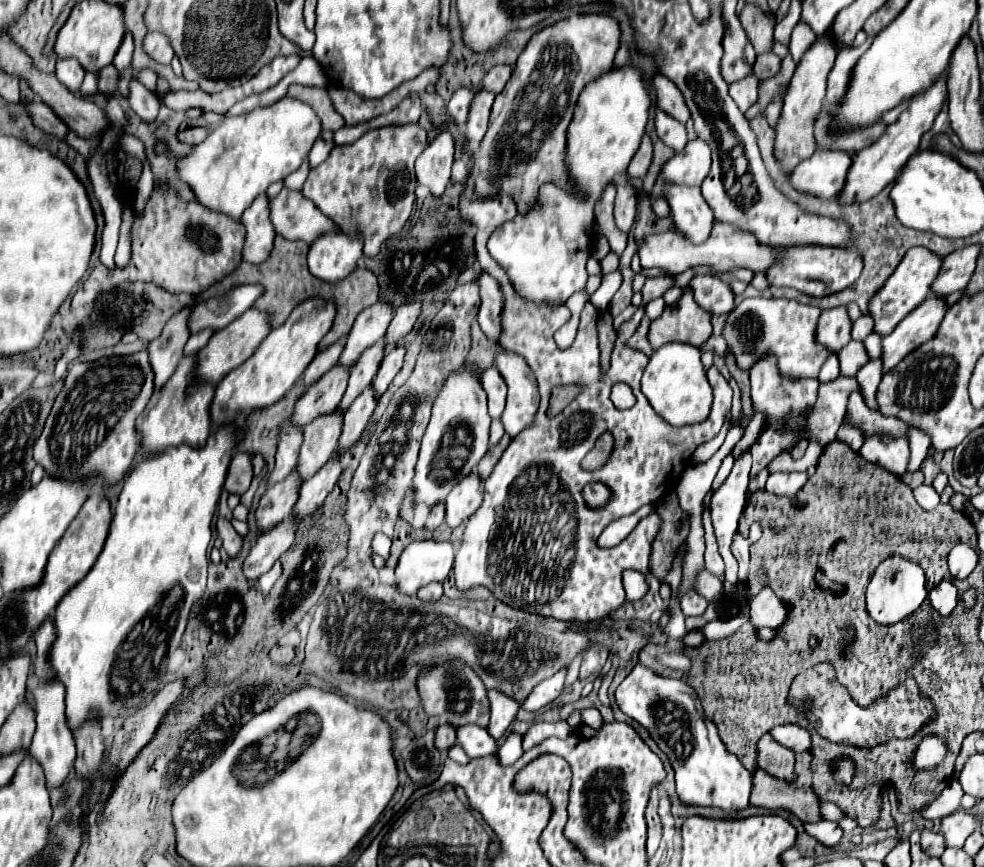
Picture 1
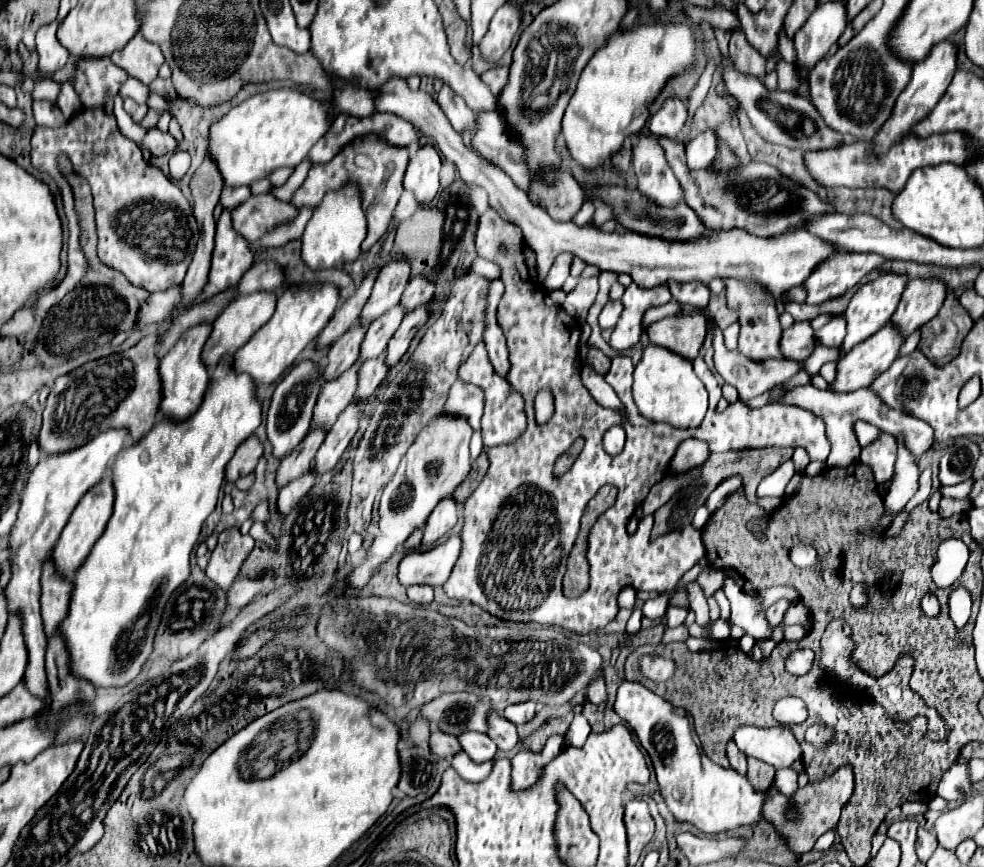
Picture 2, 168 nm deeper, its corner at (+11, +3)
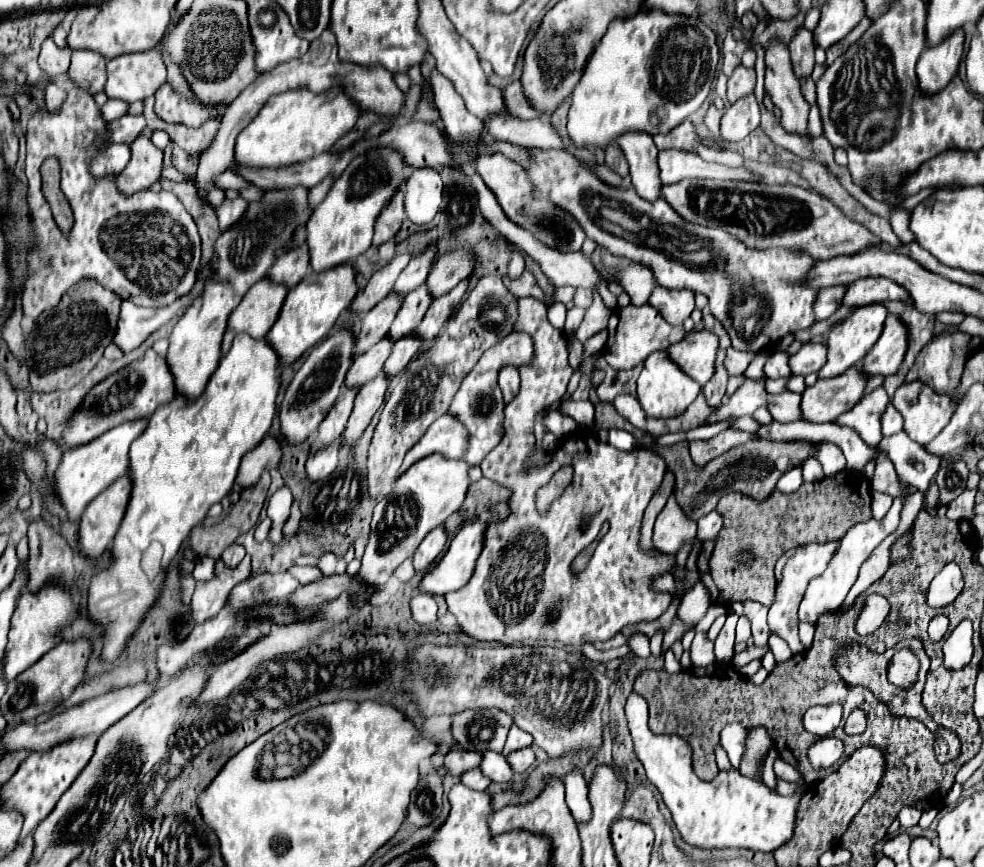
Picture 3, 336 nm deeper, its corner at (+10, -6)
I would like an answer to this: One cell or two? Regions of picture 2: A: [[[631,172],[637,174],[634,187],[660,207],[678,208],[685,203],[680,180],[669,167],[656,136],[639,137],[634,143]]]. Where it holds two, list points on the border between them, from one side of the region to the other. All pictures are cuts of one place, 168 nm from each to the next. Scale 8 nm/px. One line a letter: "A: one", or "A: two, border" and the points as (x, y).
A: one

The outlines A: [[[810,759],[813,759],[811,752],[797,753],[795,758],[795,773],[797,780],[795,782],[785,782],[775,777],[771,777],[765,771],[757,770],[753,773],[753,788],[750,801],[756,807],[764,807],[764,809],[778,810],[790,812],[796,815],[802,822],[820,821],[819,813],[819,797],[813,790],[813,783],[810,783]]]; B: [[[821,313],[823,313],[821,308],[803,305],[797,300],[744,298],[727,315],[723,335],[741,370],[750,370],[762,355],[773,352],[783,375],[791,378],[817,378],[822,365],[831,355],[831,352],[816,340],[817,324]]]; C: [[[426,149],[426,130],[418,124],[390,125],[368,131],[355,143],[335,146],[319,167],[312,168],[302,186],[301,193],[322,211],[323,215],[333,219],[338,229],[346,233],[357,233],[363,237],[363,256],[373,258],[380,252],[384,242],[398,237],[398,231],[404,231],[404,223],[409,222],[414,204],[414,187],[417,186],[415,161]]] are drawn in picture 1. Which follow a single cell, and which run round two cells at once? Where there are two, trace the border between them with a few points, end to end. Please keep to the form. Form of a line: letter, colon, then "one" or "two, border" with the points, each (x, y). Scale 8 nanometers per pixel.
A: one
B: one
C: one

